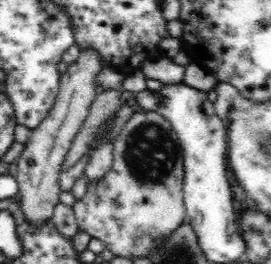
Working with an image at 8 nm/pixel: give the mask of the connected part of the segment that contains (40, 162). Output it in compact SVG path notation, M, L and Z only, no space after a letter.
M83 49L78 59L69 64L67 70L60 74L59 89L54 106L47 117L31 131L21 155L16 158L19 185L20 206L25 220L32 227L41 227L52 219L55 205L60 203L62 190L59 188L61 165L65 155L77 137L88 115L89 107L97 95L96 77L106 67L94 49Z

